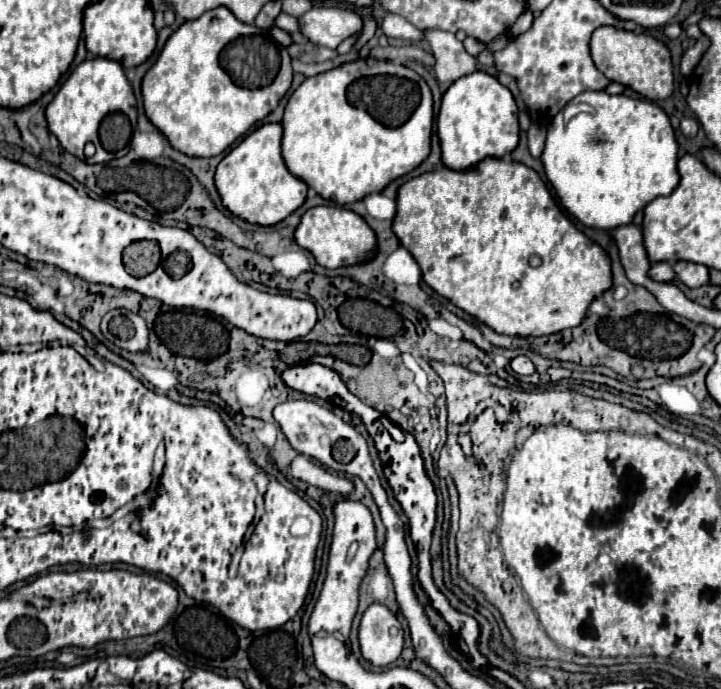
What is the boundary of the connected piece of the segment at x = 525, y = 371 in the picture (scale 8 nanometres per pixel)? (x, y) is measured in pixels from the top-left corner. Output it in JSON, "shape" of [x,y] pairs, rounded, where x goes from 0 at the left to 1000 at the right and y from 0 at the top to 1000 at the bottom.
{"shape":[[[728,515],[714,518],[714,521],[709,524],[709,536],[712,536],[717,544],[736,544],[736,541],[742,541],[742,533],[739,533],[736,521],[728,518]]]}

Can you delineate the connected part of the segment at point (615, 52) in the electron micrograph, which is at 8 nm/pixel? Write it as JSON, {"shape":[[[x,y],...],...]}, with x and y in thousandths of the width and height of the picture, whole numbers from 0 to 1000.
{"shape":[[[836,36],[836,39],[825,42],[817,65],[820,65],[820,83],[825,89],[825,97],[842,115],[861,120],[903,147],[925,144],[933,135],[931,74],[908,54],[883,48],[883,45],[859,42],[850,36]]]}

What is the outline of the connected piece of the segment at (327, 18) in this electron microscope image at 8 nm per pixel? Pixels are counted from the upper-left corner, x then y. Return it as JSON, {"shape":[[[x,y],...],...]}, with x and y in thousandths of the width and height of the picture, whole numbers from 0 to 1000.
{"shape":[[[434,10],[415,25],[415,33],[417,48],[431,62],[456,71],[467,71],[476,57],[495,51],[503,42],[503,28],[495,19],[470,10]]]}

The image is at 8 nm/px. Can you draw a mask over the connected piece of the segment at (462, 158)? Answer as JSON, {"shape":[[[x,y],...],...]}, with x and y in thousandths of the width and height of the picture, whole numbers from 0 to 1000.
{"shape":[[[656,103],[634,115],[614,138],[606,193],[614,219],[614,237],[628,248],[650,248],[673,228],[700,228],[720,208],[717,149],[709,132],[684,109]]]}

